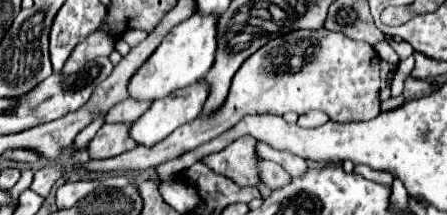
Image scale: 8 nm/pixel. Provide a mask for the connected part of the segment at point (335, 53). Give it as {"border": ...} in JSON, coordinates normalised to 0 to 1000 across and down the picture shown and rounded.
{"border":[[[669,135],[615,191],[602,191],[570,265],[557,265],[535,340],[526,340],[512,451],[503,488],[472,526],[468,544],[441,544],[427,572],[391,600],[374,647],[342,684],[315,684],[271,712],[244,740],[204,740],[195,758],[172,767],[172,786],[190,795],[315,795],[347,767],[360,767],[378,740],[391,740],[459,656],[490,637],[508,600],[517,600],[544,535],[579,535],[579,526],[615,526],[633,535],[642,516],[687,526],[687,516],[723,516],[749,572],[772,563],[826,563],[843,544],[852,516],[848,470],[848,256],[821,200],[790,191],[767,153],[745,153],[723,135]]]}

